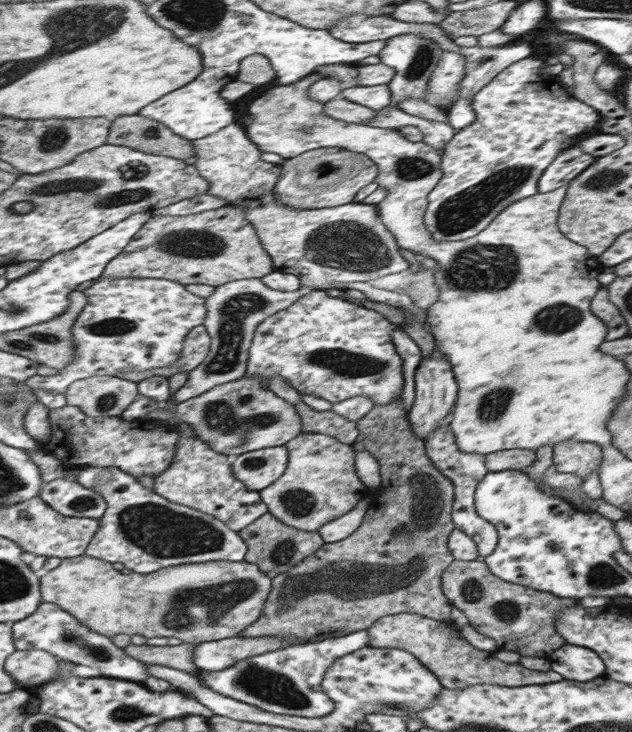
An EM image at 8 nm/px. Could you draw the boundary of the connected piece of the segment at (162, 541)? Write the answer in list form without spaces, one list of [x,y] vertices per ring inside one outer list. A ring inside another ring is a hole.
[[[78,466],[71,469],[76,480],[104,495],[108,501],[102,527],[88,547],[88,556],[110,564],[120,563],[134,573],[147,575],[184,564],[246,560],[247,543],[224,521],[187,506],[169,501],[142,486],[128,471],[116,467]]]

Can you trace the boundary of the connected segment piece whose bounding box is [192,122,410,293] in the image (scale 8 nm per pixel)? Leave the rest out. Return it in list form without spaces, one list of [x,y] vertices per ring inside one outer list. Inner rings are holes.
[[[229,124],[210,136],[194,140],[192,144],[195,145],[198,157],[195,162],[196,168],[199,169],[200,175],[210,181],[209,190],[212,196],[224,198],[234,206],[248,206],[248,222],[254,226],[268,256],[274,261],[275,270],[300,277],[302,287],[333,293],[336,290],[344,291],[345,284],[351,282],[368,283],[368,280],[409,268],[410,262],[399,248],[396,236],[380,218],[376,205],[352,202],[335,207],[299,209],[276,200],[273,188],[280,176],[281,165],[266,161],[266,158],[261,156],[258,146],[248,138],[245,128],[240,124]]]

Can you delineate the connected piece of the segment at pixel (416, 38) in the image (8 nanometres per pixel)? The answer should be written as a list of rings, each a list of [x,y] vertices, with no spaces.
[[[400,34],[386,39],[386,45],[377,54],[380,62],[394,69],[394,76],[390,80],[388,89],[391,93],[390,107],[398,107],[400,101],[416,97],[426,100],[427,85],[430,75],[436,68],[442,56],[442,48],[434,40],[424,38],[418,34]]]

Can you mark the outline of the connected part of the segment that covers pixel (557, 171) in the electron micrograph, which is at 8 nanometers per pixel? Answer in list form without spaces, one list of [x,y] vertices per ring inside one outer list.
[[[578,146],[567,148],[552,160],[551,166],[548,166],[540,177],[539,191],[541,193],[550,192],[566,187],[572,179],[586,170],[594,159],[596,158],[592,154],[582,152],[582,148],[578,148]]]

